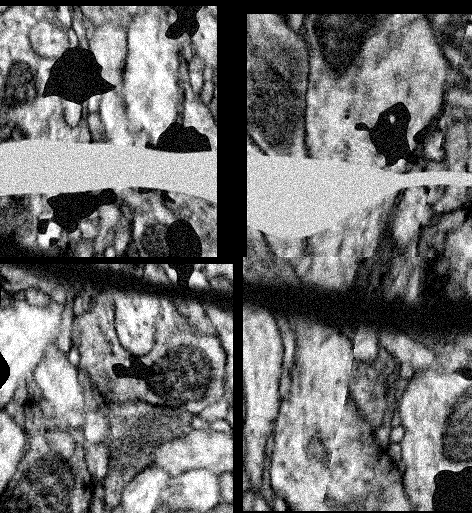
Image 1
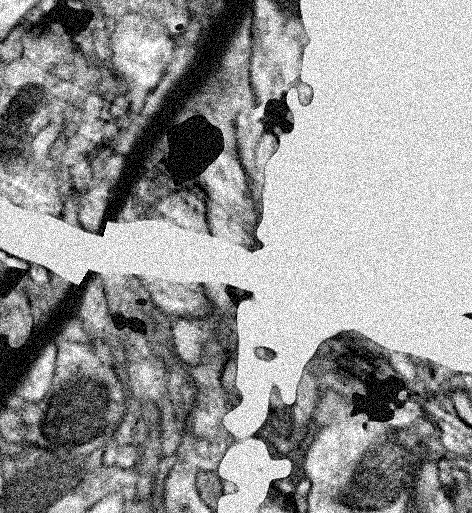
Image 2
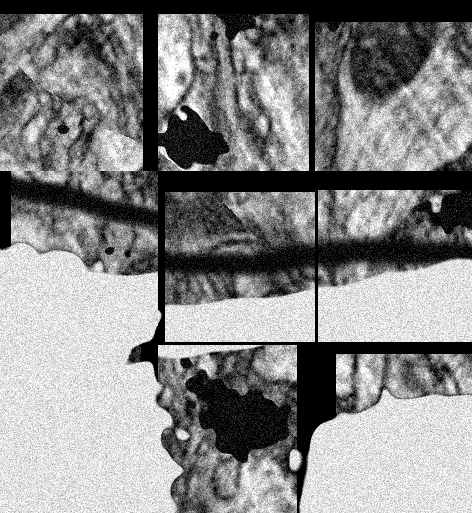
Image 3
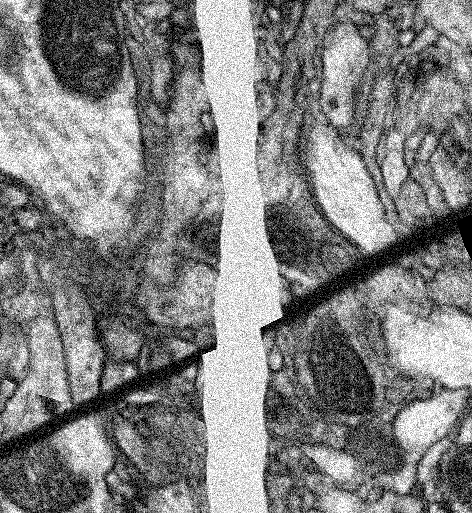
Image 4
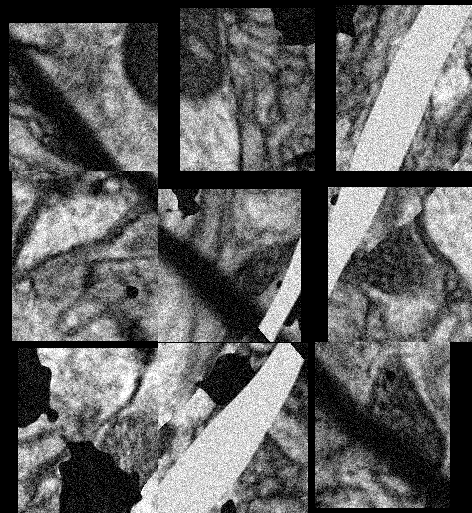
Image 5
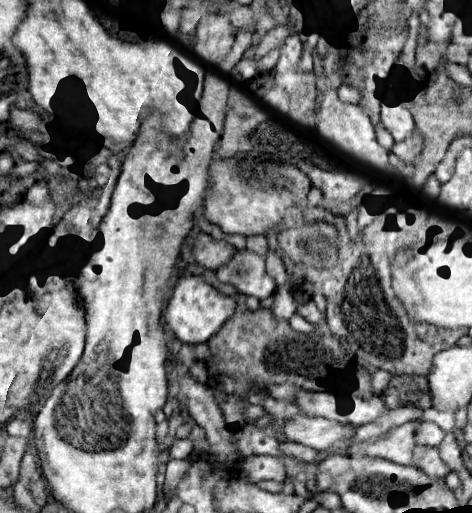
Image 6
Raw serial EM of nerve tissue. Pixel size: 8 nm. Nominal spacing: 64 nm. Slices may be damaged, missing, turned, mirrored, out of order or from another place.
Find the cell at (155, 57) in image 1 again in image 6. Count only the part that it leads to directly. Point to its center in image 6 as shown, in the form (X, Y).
(347, 140)

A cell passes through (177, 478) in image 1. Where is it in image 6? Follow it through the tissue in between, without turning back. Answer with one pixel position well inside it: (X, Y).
(316, 433)

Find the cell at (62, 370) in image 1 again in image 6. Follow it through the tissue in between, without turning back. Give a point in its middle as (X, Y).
(457, 371)

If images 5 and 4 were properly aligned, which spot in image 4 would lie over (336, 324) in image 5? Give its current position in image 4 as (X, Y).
(202, 302)

